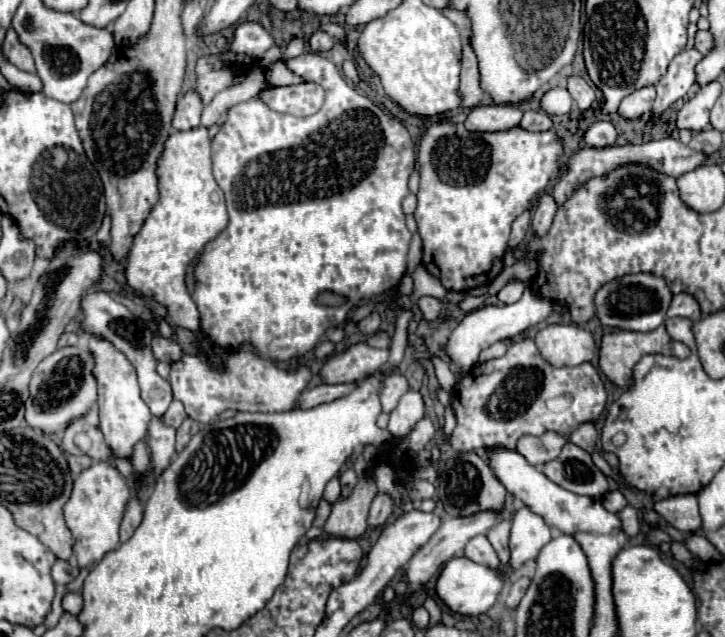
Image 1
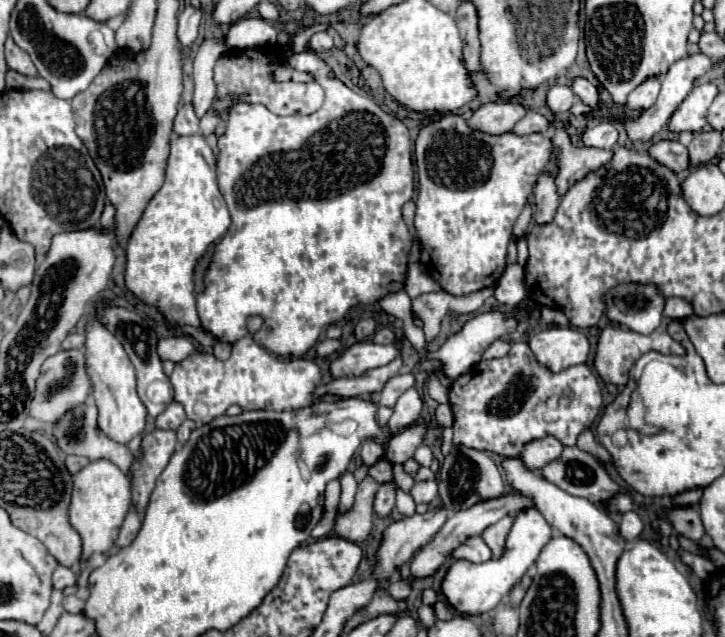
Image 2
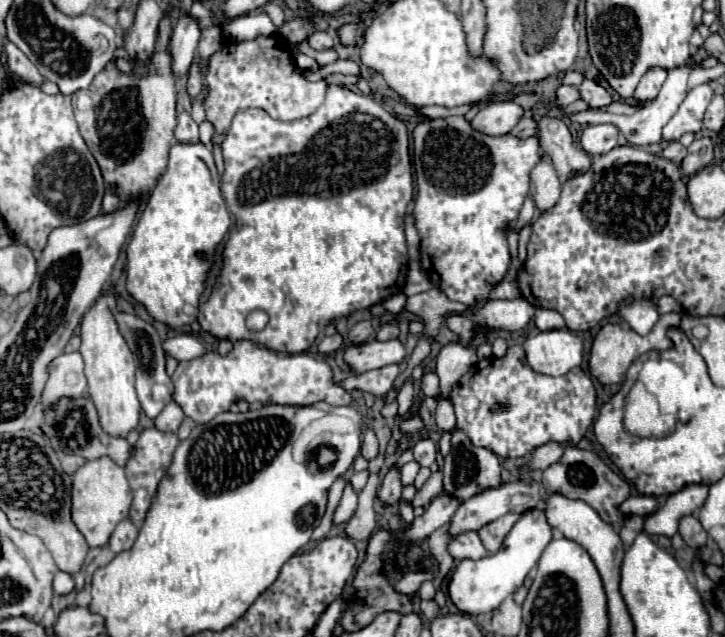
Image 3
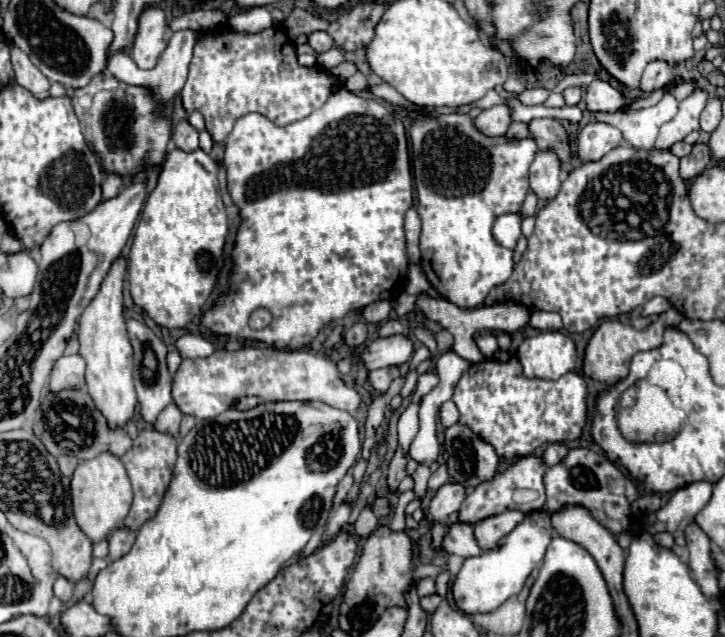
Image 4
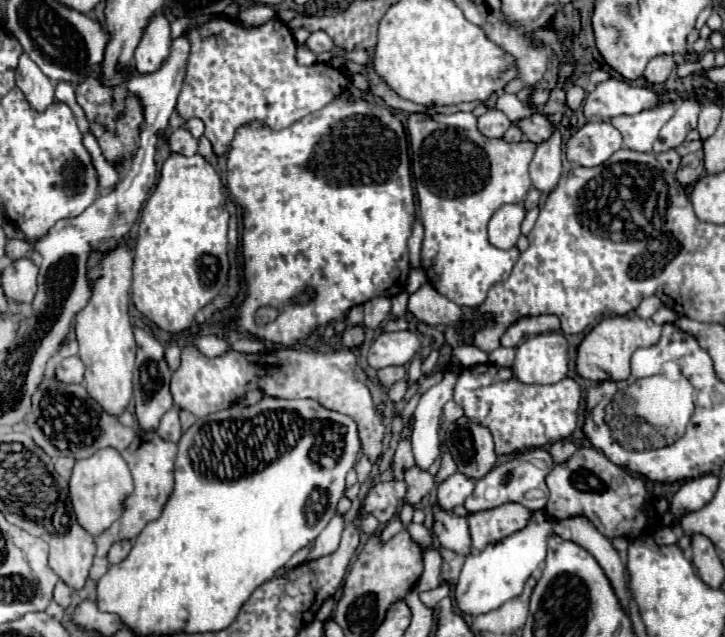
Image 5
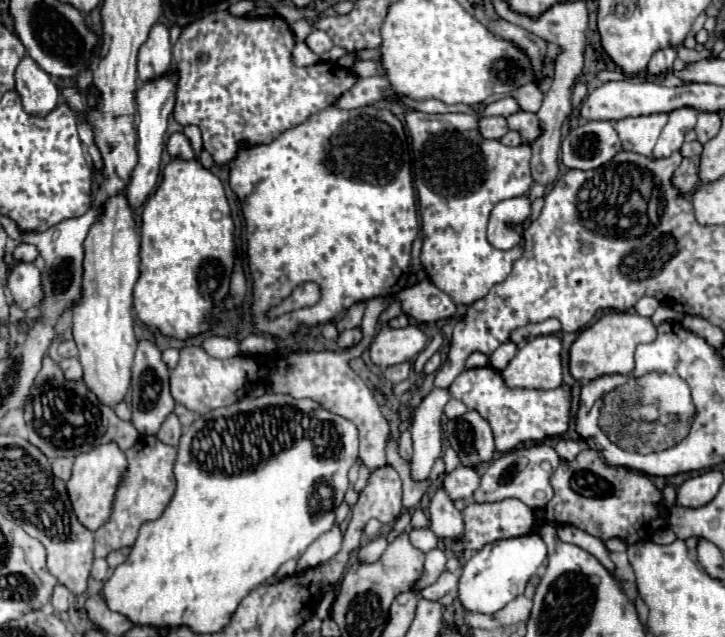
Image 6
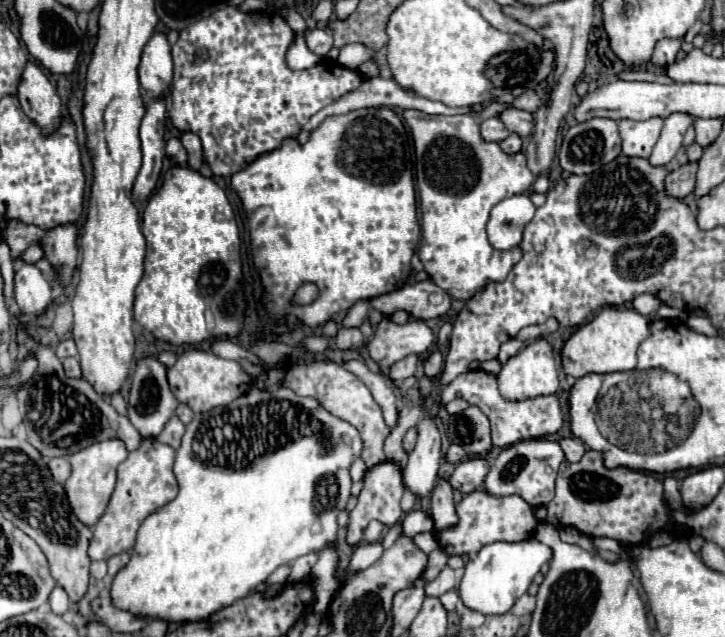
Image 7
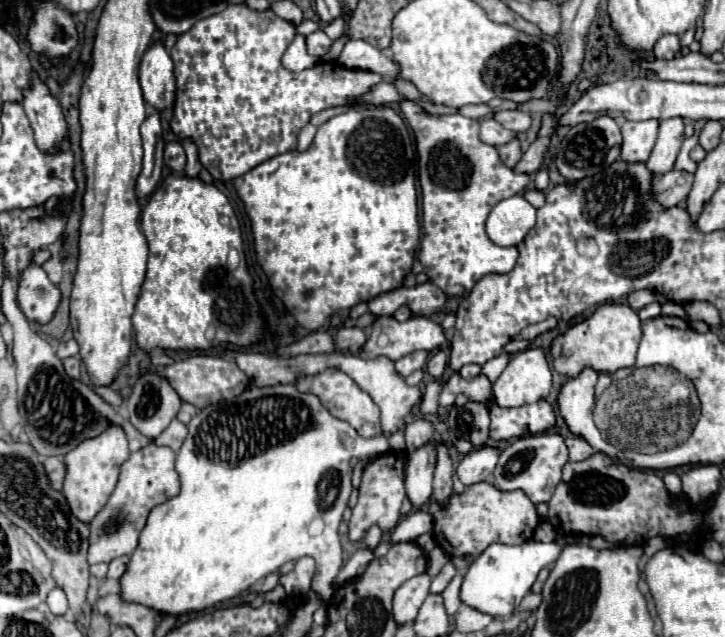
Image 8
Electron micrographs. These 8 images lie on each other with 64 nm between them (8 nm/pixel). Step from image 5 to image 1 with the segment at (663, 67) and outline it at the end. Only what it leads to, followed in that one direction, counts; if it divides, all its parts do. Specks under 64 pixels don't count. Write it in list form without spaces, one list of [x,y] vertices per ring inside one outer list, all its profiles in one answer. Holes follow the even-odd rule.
[[[654,86],[640,88],[640,90],[632,92],[630,96],[626,96],[620,102],[618,114],[624,116],[624,118],[640,118],[640,116],[644,116],[644,114],[648,114],[652,110],[654,98],[656,98],[656,88]]]

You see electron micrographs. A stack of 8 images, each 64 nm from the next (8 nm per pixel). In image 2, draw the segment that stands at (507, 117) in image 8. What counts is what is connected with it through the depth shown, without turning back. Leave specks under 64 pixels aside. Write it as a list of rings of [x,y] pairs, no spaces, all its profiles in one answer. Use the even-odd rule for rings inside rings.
[[[560,120],[550,122],[554,134],[552,134],[552,146],[556,156],[556,186],[560,196],[568,190],[570,184],[576,180],[582,180],[588,172],[598,170],[602,164],[610,162],[612,150],[596,150],[596,148],[578,148],[570,142],[570,136],[564,130],[564,124]]]

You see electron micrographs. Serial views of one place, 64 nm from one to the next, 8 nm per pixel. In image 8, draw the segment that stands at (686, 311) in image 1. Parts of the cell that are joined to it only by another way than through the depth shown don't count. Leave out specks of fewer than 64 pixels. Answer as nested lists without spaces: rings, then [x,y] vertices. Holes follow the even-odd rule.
[[[634,290],[628,294],[628,306],[634,310],[640,310],[642,306],[654,302],[654,292],[652,290]]]

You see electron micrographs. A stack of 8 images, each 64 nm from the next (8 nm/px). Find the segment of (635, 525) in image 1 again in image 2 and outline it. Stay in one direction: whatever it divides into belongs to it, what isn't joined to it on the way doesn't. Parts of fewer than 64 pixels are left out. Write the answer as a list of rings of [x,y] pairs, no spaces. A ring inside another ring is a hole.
[[[626,512],[620,518],[620,534],[624,540],[636,540],[640,536],[640,518],[636,512]]]

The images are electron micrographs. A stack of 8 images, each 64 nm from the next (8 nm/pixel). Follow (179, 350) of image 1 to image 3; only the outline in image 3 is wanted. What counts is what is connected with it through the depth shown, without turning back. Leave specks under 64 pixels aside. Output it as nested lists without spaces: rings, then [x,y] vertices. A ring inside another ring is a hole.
[[[180,334],[164,340],[164,350],[176,360],[192,360],[206,354],[206,344],[194,334]]]

